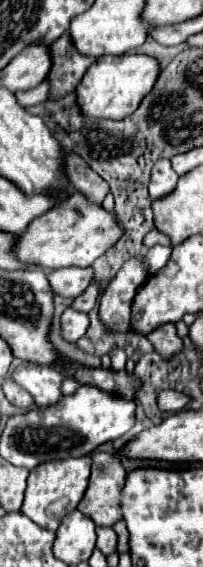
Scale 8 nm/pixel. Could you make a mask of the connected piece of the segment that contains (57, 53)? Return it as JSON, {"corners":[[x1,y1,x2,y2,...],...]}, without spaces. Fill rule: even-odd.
{"corners":[[64,33,64,37,50,45,50,53,52,53,52,69,48,75,50,97,60,99,78,87,78,83,82,81,88,67,96,61,96,57,76,53,76,47,72,45,68,33]]}

